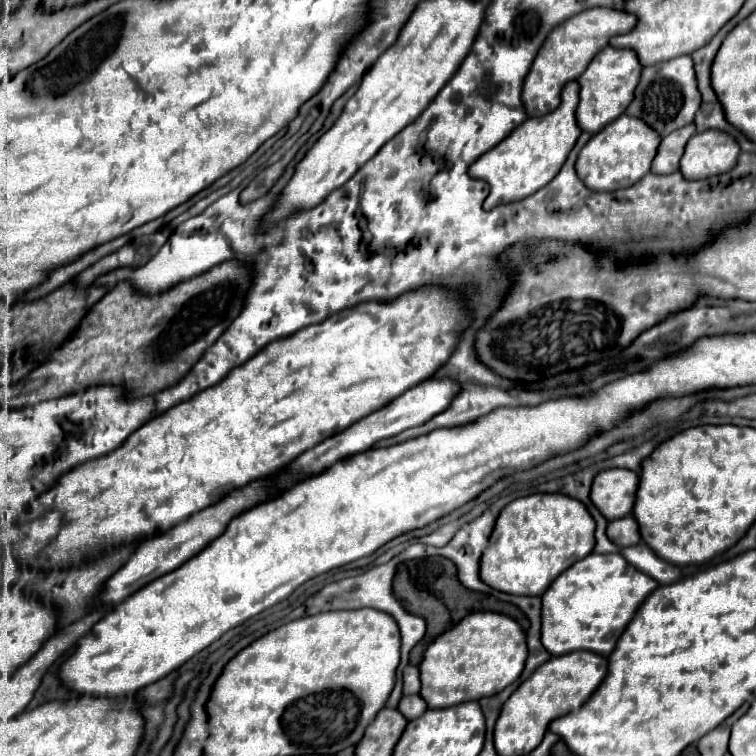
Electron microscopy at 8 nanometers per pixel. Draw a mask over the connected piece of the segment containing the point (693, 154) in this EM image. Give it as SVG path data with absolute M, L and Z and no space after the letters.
M707 130L687 142L681 174L687 180L701 180L731 170L739 156L739 144L725 132Z

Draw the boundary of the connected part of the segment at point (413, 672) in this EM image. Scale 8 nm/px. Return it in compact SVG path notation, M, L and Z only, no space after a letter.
M407 666L403 670L403 694L419 694L421 680L419 680L419 668L417 666Z

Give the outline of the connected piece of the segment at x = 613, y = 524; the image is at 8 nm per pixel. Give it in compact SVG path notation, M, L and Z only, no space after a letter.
M625 516L625 518L619 518L619 520L611 520L607 524L607 536L619 548L627 548L627 546L637 544L641 540L639 528L637 528L637 522L635 522L633 516Z

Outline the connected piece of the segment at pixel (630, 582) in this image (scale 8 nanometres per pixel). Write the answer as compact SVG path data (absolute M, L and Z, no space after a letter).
M591 552L583 560L575 562L571 568L563 572L563 576L555 578L555 584L547 588L547 592L541 596L541 642L545 650L551 656L569 654L573 650L591 650L601 656L609 656L623 632L623 628L629 624L631 616L635 614L635 608L657 588L655 580L651 580L647 574L639 572L627 560L623 560L621 554L595 554Z

